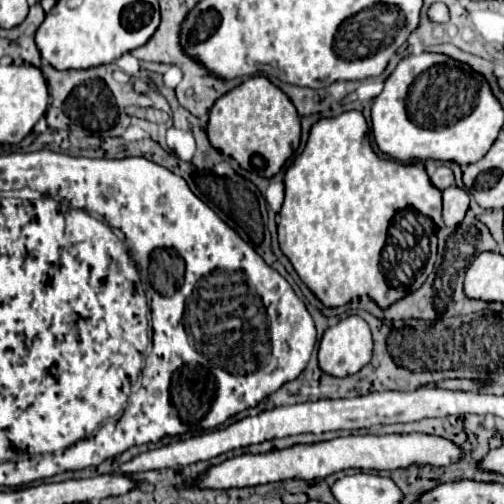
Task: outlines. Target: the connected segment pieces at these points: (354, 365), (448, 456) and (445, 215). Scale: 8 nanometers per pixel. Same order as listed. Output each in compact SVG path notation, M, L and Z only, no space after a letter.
M346 317L330 327L318 347L320 369L332 377L356 375L372 359L372 335L362 317Z
M410 433L410 435L348 435L332 441L322 441L314 445L296 445L284 451L270 451L262 455L242 455L228 459L220 465L210 467L198 477L196 487L200 489L230 489L230 487L252 487L262 483L274 483L280 479L322 479L332 473L356 467L356 469L400 469L408 465L434 465L446 467L452 459L460 459L462 451L448 439Z
M448 187L442 191L442 199L444 199L444 209L442 209L442 219L448 227L456 227L468 209L468 193L464 189Z

